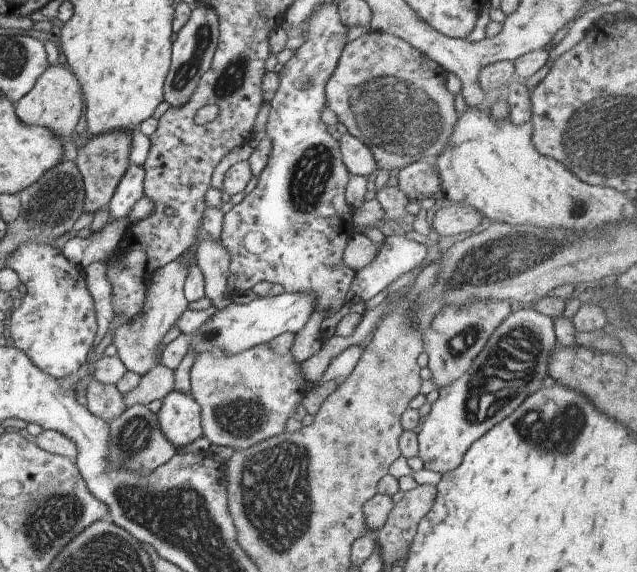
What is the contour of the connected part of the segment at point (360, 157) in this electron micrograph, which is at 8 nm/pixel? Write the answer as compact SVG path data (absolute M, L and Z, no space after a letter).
M350 133L340 135L338 138L342 163L348 169L349 175L368 177L376 168L369 145L356 139L356 137L352 137Z

